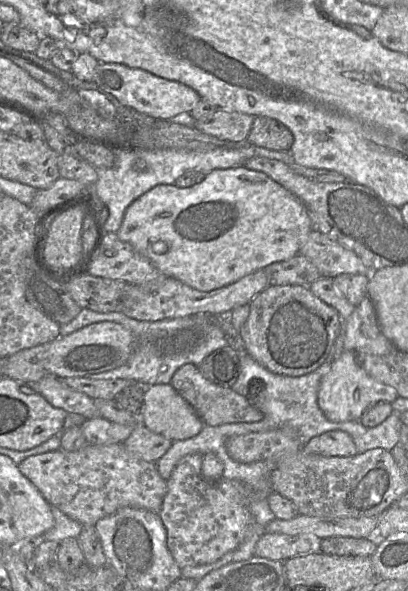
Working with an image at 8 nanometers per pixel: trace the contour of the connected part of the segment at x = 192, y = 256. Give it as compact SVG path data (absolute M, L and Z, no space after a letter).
M240 166L213 170L202 182L188 188L180 188L175 184L160 184L153 187L130 204L125 211L121 227L116 233L120 240L129 243L138 253L147 257L163 275L175 278L194 289L208 292L234 283L273 263L290 259L299 253L312 230L313 225L308 211L295 195L265 173Z

